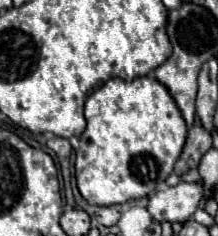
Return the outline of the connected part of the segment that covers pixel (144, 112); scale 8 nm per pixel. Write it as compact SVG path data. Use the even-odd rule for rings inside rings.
M141 76L131 82L125 82L121 78L111 78L87 98L85 118L87 118L87 128L81 134L75 178L81 196L89 204L97 204L97 206L123 204L155 192L173 172L173 166L187 138L187 126L171 94L161 82L149 76Z

